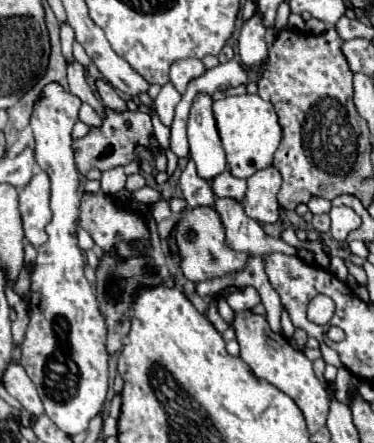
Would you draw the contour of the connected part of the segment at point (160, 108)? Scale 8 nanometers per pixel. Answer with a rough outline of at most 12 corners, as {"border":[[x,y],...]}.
{"border":[[174,84],[156,96],[156,114],[164,126],[172,124],[180,94]]}

